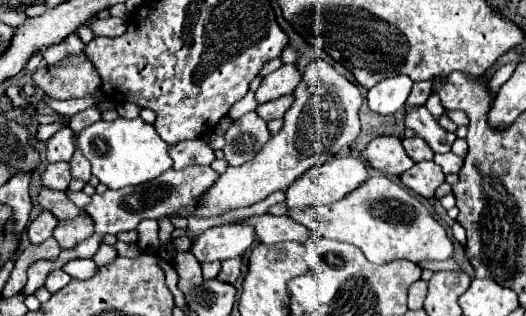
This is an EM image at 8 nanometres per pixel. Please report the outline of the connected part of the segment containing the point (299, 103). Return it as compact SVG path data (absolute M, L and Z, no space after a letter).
M311 60L307 64L307 70L299 82L299 86L293 92L293 104L285 112L285 124L283 128L269 138L269 142L263 146L263 150L249 162L237 168L227 168L217 184L207 192L205 198L201 198L193 208L185 208L179 214L181 216L217 216L231 208L251 206L263 198L267 198L275 190L287 190L289 184L293 184L301 174L305 174L309 168L329 162L335 158L335 154L343 148L355 142L355 138L361 132L359 124L359 108L363 106L363 96L359 88L349 82L343 74L339 74L331 64L325 60Z

